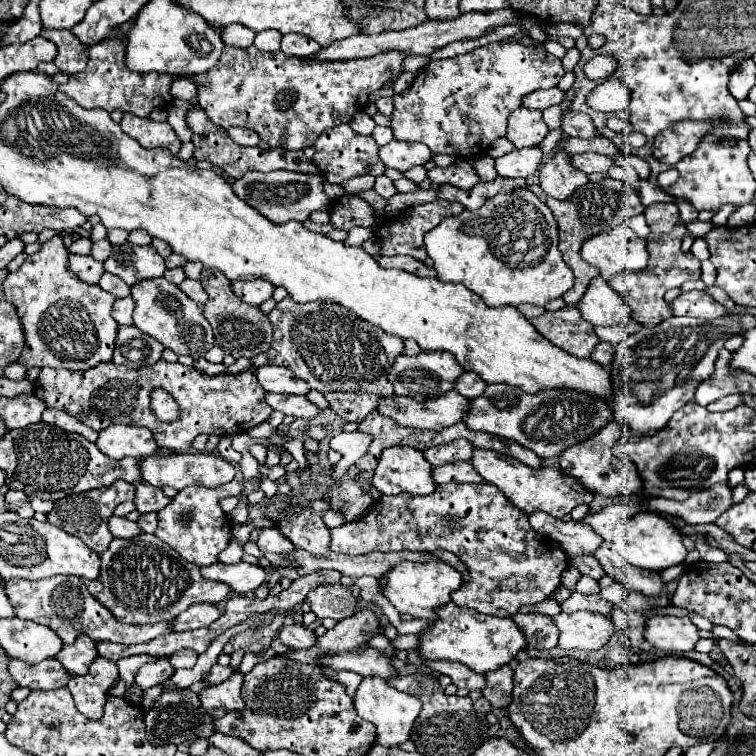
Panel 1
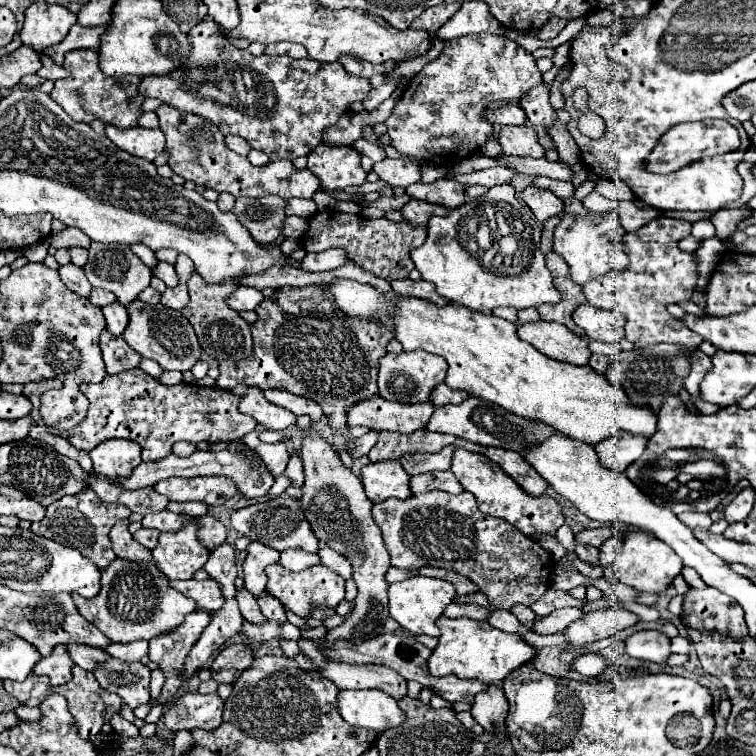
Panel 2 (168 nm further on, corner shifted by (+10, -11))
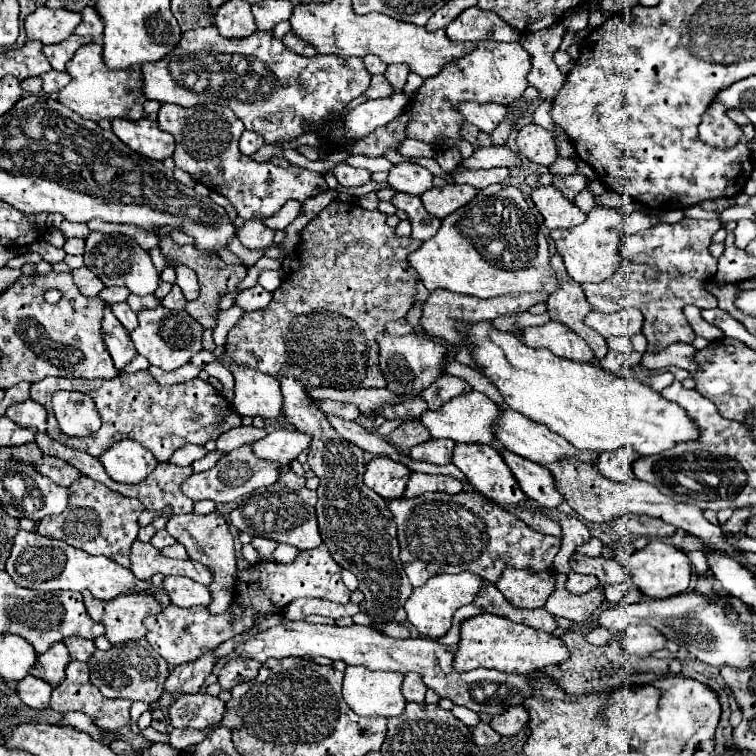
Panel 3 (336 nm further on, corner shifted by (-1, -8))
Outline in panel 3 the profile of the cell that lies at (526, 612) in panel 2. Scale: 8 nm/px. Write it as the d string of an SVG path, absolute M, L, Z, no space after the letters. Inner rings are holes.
M509 566L495 586L515 608L539 608L555 590L555 574L555 570L535 572Z

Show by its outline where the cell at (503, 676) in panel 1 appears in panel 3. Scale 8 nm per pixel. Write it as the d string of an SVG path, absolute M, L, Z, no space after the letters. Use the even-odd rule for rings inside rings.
M511 706L505 708L503 714L493 716L491 728L501 736L515 736L527 722L529 722L527 710L523 706Z

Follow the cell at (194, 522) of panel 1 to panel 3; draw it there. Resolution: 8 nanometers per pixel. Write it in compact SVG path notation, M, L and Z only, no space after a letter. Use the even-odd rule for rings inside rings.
M181 544L167 546L167 548L163 548L163 550L161 550L161 554L163 554L163 556L167 556L167 558L177 558L177 560L187 560L187 558L189 558L189 556L187 556L187 552L185 552L185 548L183 548Z

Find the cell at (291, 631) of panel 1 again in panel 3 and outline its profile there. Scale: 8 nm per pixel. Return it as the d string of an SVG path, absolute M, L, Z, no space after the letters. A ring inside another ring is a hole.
M413 672L405 674L403 696L405 696L407 702L419 702L419 704L423 704L425 702L425 692L427 692L427 686L425 686L425 682L423 682L421 676L415 676Z

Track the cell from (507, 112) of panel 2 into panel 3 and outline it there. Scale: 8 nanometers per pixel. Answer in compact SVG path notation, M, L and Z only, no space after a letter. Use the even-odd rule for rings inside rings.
M461 102L457 106L459 114L463 114L463 118L471 124L475 124L479 130L483 132L491 132L491 128L495 128L503 116L507 116L509 106L503 104L479 104L479 102Z

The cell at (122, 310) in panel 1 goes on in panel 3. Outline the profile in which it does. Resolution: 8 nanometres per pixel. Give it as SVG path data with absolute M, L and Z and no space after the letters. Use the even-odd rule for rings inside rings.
M123 302L123 304L115 304L115 306L111 306L111 310L113 310L113 314L119 318L119 322L131 332L133 328L137 328L137 314L127 306L127 302Z

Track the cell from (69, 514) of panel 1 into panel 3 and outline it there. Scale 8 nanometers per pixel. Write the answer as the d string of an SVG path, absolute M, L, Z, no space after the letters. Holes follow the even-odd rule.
M79 476L69 486L71 492L71 504L67 506L67 512L61 512L59 516L43 518L37 526L37 532L47 538L57 538L67 542L73 548L81 548L89 554L103 554L111 558L113 562L129 568L129 548L137 538L139 524L137 518L145 510L141 500L125 498L113 490L109 490L105 484L95 482L87 476Z

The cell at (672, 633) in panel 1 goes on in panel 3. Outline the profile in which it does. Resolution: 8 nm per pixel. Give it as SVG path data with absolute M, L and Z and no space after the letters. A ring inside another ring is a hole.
M631 624L621 636L623 650L639 658L647 658L651 652L663 648L665 642L665 636L649 624Z

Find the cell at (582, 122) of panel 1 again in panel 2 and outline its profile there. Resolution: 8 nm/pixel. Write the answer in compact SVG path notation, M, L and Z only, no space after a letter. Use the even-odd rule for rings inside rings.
M544 83L540 87L528 91L528 95L524 95L524 99L520 99L520 105L526 111L530 125L550 129L556 123L556 115L554 115L556 111L552 109L552 105L548 101L548 87Z

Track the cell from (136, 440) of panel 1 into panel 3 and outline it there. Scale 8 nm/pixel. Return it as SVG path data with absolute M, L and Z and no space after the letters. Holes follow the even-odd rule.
M123 440L115 444L115 448L109 448L99 460L105 466L107 474L115 482L123 484L143 482L159 464L147 448L133 440Z

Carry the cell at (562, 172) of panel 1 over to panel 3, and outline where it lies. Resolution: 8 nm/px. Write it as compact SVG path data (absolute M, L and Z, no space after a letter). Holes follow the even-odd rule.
M555 186L537 188L531 194L531 200L543 216L543 224L549 230L579 226L587 220L587 214L581 212L571 200L567 200Z

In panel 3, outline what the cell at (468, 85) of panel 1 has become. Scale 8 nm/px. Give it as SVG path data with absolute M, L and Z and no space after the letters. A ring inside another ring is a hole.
M479 42L479 48L471 52L471 56L463 56L463 60L455 60L455 64L447 64L439 76L425 80L417 90L417 104L411 104L415 112L415 120L407 126L407 136L421 142L437 142L443 140L445 146L455 146L461 138L459 128L463 124L463 116L455 112L455 104L465 100L477 102L515 102L523 96L527 84L527 72L531 70L531 60L519 42L499 44L499 42Z

